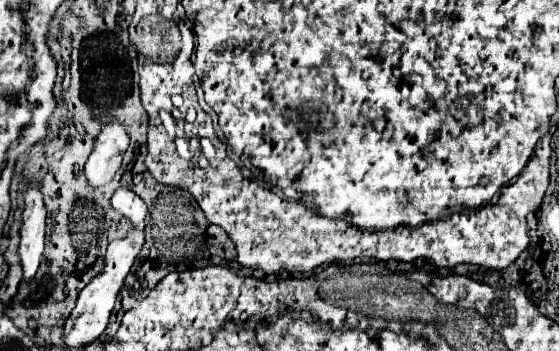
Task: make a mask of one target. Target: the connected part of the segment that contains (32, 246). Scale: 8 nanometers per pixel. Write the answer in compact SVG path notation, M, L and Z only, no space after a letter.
M36 188L26 190L26 208L22 214L20 228L20 264L22 264L22 280L30 280L42 260L44 252L44 228L46 228L46 208L42 196Z

